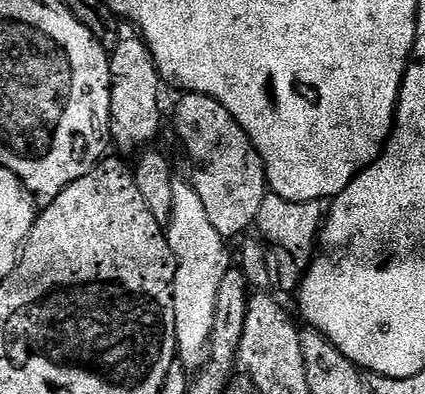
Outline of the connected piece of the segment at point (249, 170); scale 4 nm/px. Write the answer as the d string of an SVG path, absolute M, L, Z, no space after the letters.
M185 93L177 103L177 112L173 115L173 123L177 126L177 135L189 154L189 163L193 166L191 182L195 193L199 195L199 201L203 203L203 209L207 209L207 217L211 217L211 225L227 241L233 241L236 235L241 235L245 230L252 228L257 222L257 214L267 194L265 182L265 167L257 156L257 150L253 142L245 135L245 130L227 113L227 109L221 103L206 95Z

